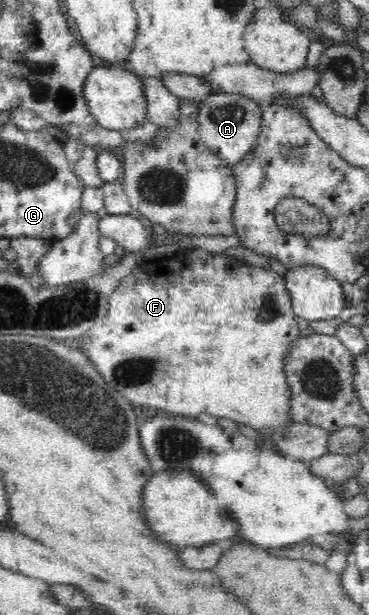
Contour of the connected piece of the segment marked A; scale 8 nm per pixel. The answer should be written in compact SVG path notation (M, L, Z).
M220 92L200 103L198 120L200 139L231 167L240 163L256 145L262 128L263 109L248 97Z

